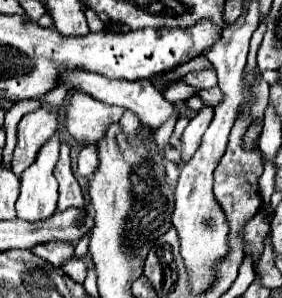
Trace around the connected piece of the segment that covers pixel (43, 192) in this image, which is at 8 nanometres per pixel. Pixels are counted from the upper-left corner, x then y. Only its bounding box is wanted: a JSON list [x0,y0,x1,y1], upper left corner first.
[16,135,60,223]

